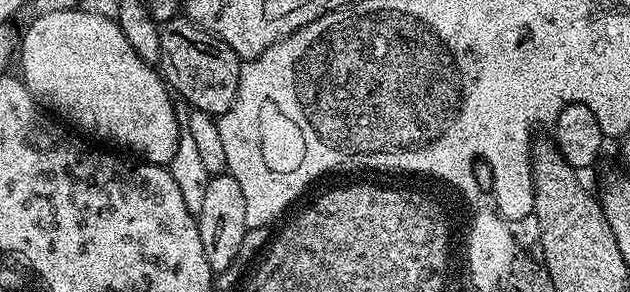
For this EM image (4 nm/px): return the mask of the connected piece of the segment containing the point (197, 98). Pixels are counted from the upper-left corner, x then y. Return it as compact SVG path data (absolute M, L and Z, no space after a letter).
M187 16L160 26L159 73L177 95L180 93L189 102L191 109L213 116L226 113L236 99L241 65L242 59L221 38L191 22Z

